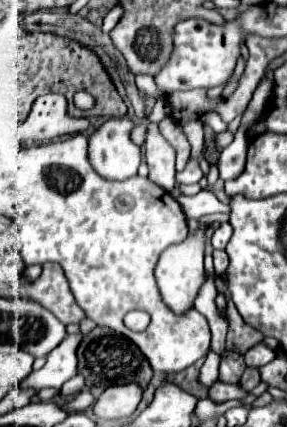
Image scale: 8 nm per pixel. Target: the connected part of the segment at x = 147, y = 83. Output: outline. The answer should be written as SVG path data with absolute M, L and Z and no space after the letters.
M139 74L135 76L135 82L137 82L137 88L141 92L145 92L147 96L153 96L153 98L159 98L159 94L155 92L155 82L153 82L153 76L147 76L147 74Z

